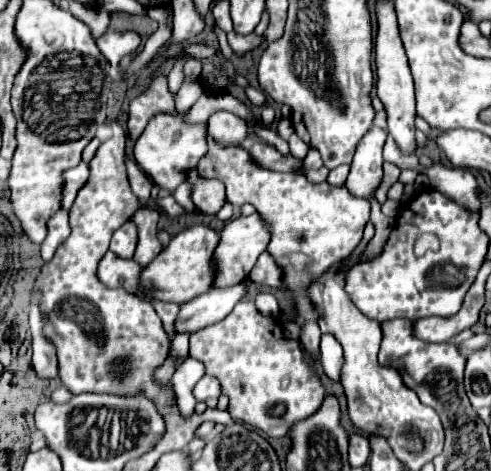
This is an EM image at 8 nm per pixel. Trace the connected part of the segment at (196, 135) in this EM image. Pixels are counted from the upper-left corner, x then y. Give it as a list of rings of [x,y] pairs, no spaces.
[[[185,78],[181,90],[175,98],[175,110],[177,114],[159,112],[155,114],[149,124],[145,126],[143,134],[137,138],[133,156],[135,162],[141,166],[141,170],[163,190],[173,192],[181,182],[187,178],[187,170],[197,168],[199,160],[207,154],[207,124],[205,122],[187,122],[185,112],[199,100],[203,94],[203,88],[197,78]]]

